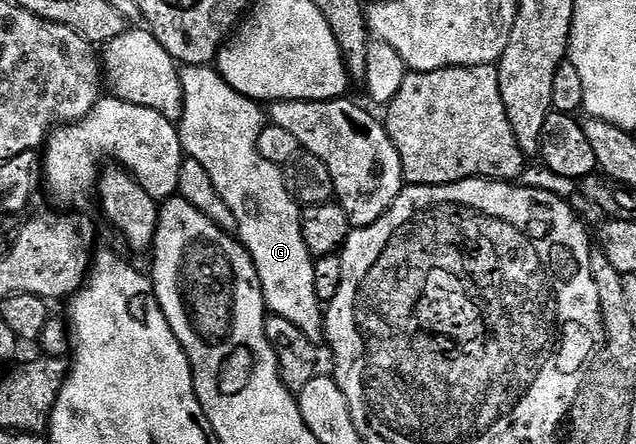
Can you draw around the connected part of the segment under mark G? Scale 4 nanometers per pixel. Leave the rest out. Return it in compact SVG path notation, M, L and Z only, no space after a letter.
M212 65L184 67L180 76L183 90L179 121L182 151L207 170L219 196L235 214L239 241L253 257L268 313L289 320L314 344L320 343L323 338L323 303L315 292L315 262L301 235L301 210L293 203L294 195L285 187L284 173L275 164L263 160L257 151L257 136L267 122L262 107L254 99L235 92L235 88L228 86Z

